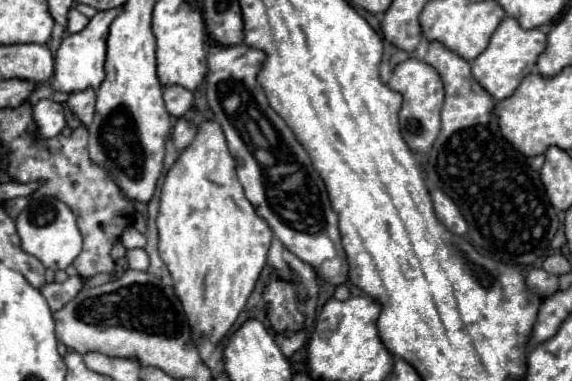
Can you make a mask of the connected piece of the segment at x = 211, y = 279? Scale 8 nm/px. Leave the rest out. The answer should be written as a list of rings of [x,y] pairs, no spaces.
[[[204,120],[198,126],[192,144],[182,150],[164,178],[160,212],[156,218],[160,232],[160,256],[176,280],[174,290],[184,306],[192,332],[194,336],[208,336],[212,344],[220,344],[220,340],[228,336],[238,314],[246,306],[246,300],[266,264],[272,240],[270,226],[262,220],[262,216],[258,216],[256,208],[244,196],[244,188],[236,176],[236,164],[238,162],[226,146],[220,124],[216,120]]]

